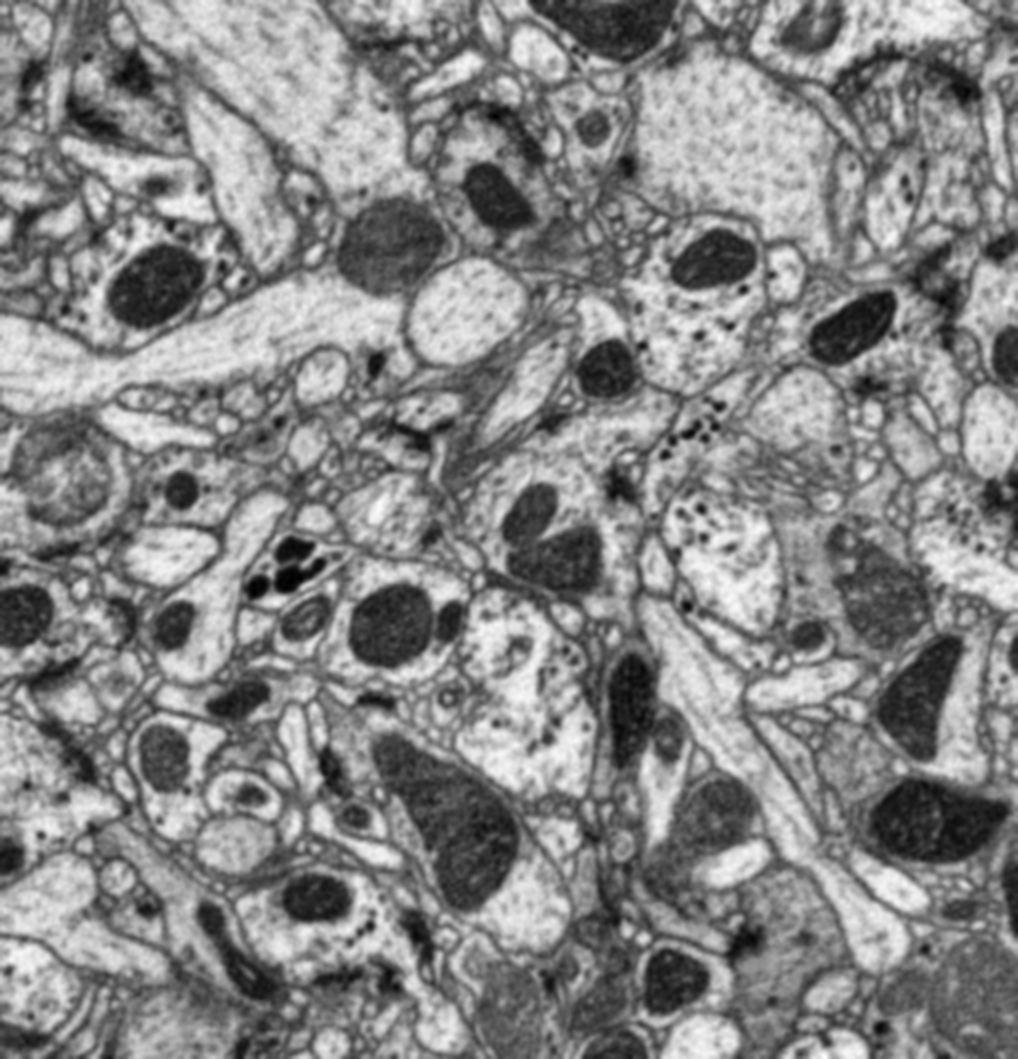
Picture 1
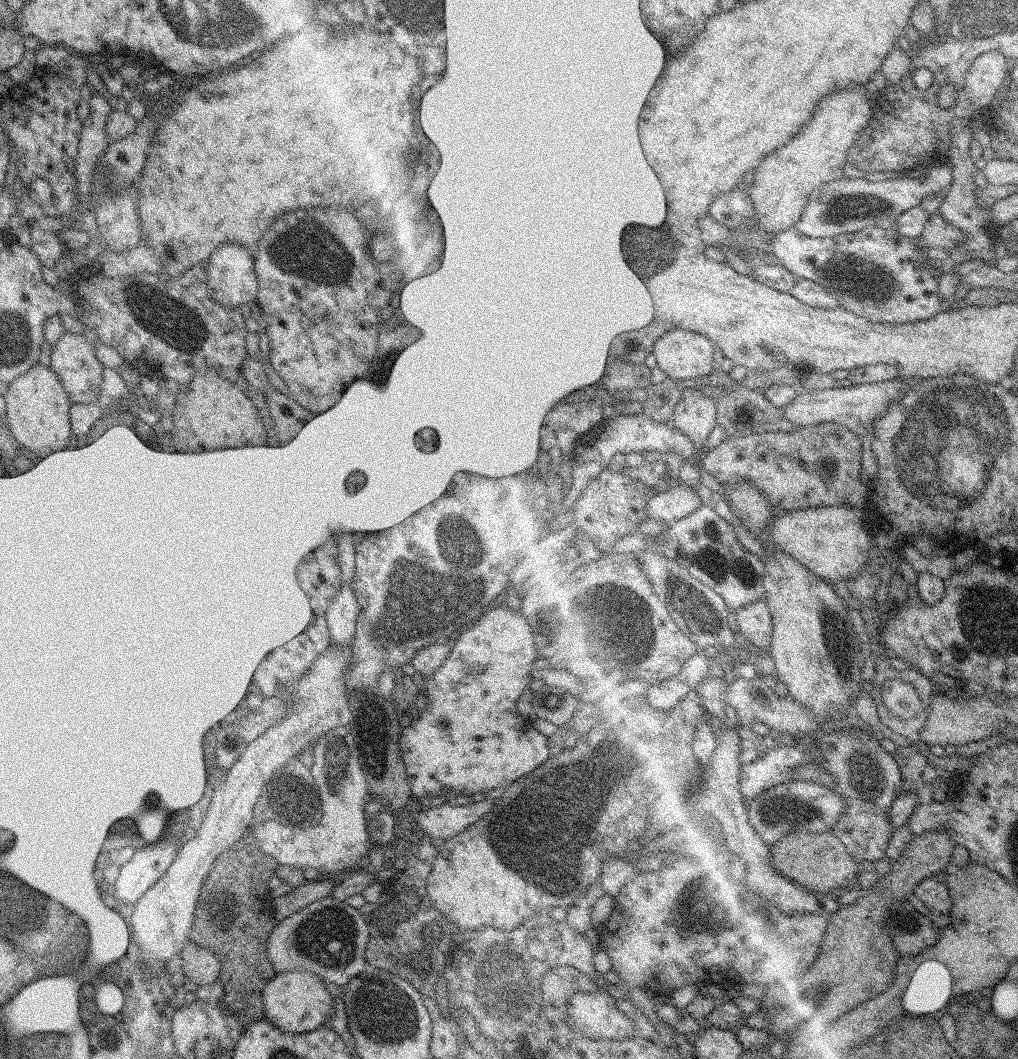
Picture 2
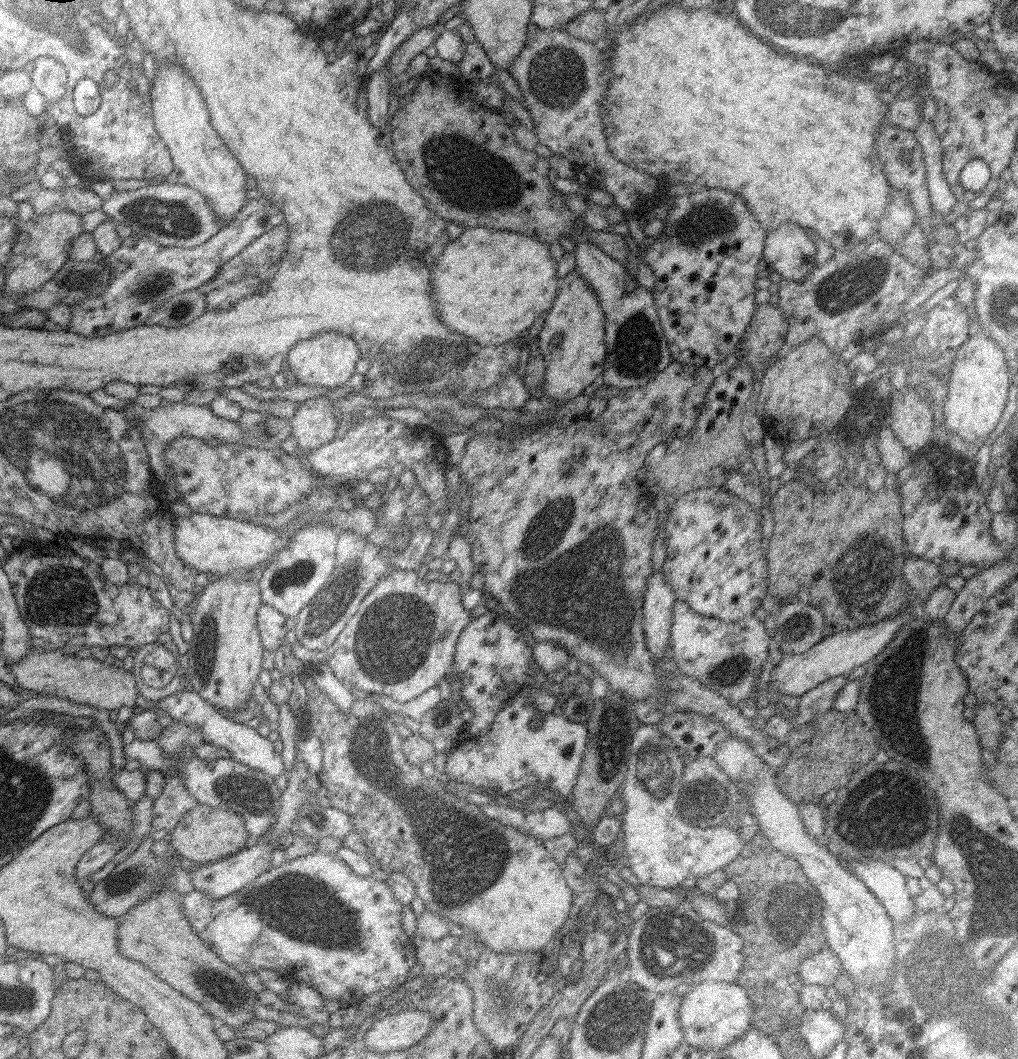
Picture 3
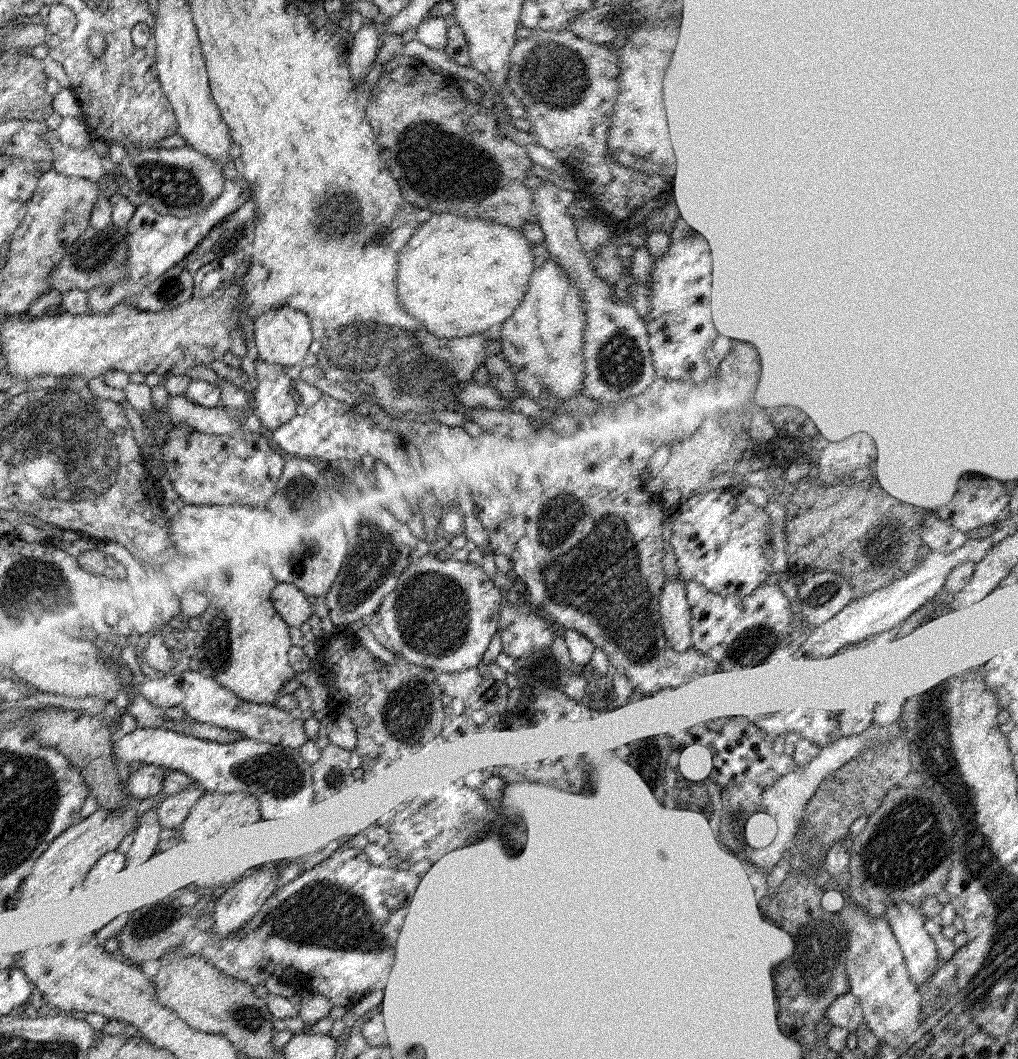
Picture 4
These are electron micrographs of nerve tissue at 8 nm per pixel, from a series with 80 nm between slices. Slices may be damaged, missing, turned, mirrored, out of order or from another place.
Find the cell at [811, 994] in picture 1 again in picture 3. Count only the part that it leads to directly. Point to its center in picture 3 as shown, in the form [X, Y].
[820, 970]

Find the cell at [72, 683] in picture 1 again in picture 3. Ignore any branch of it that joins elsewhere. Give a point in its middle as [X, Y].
[87, 681]

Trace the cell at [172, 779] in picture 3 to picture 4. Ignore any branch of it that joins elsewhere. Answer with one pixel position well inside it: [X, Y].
[174, 811]

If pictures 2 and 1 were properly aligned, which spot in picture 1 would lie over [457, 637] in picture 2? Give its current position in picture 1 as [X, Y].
[538, 607]

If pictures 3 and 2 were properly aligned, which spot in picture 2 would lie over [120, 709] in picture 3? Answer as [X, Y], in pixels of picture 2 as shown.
[945, 746]

